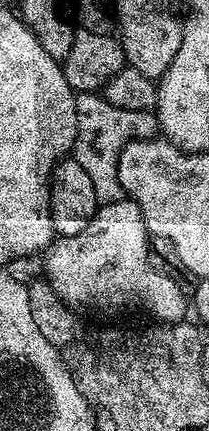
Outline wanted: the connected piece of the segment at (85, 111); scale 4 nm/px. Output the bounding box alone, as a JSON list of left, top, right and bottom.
[71,92,158,202]

